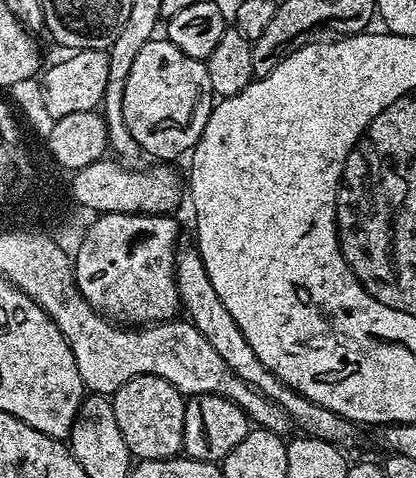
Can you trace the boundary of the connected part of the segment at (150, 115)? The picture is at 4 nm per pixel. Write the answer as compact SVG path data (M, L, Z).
M156 36L134 56L128 74L123 75L124 91L120 94L120 114L124 117L124 126L128 134L148 154L154 154L155 159L166 160L168 156L187 155L200 141L204 126L212 115L214 95L210 88L210 76L207 65L201 59L186 56L167 37Z

